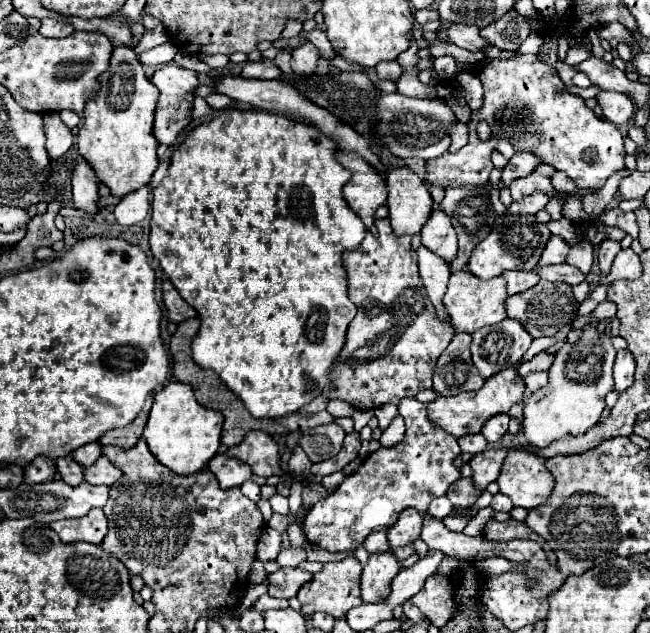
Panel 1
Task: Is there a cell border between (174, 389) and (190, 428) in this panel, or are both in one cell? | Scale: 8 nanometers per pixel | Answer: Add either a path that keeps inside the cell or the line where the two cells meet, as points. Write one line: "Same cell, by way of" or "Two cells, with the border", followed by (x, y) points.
Same cell, by way of (181, 410)

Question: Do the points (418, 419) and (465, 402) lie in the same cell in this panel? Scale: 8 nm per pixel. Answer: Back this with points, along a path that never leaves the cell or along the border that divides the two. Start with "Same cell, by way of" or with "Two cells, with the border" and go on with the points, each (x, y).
Two cells, with the border (427, 404), (427, 412), (430, 421), (432, 421), (432, 423), (435, 423), (438, 427), (445, 429), (449, 434), (452, 434), (453, 438), (458, 438)

